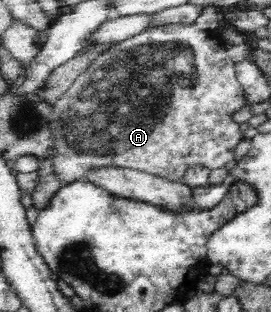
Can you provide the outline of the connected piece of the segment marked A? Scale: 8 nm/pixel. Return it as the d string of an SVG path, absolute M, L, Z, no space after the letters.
M195 23L191 25L162 25L142 31L136 36L113 44L108 50L98 55L91 66L84 73L77 76L73 85L70 85L69 89L62 93L52 109L49 122L52 124L52 129L54 129L53 165L58 180L63 181L63 183L85 181L84 173L89 171L89 167L93 165L111 165L113 167L137 169L157 177L167 178L169 181L179 182L189 165L204 165L209 169L221 169L229 161L233 161L233 151L245 137L239 125L231 120L231 115L235 111L239 111L248 101L245 100L245 92L236 78L236 64L228 54L228 45L217 34L218 32L211 33L199 30Z

